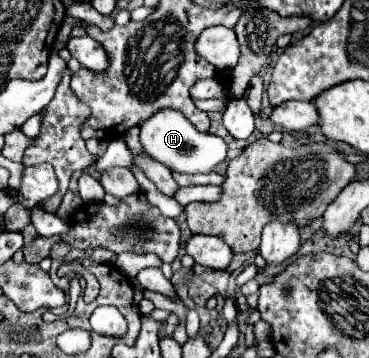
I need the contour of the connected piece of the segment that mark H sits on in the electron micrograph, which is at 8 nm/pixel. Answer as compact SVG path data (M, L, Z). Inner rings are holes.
M169 110L157 112L153 114L153 118L147 118L141 124L141 146L153 160L183 174L213 172L215 166L221 164L227 156L227 144L223 142L223 138L209 132L197 132L189 124L189 120L181 116L181 112L169 112Z

